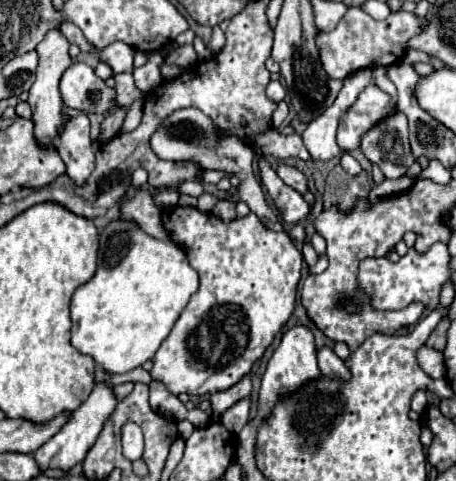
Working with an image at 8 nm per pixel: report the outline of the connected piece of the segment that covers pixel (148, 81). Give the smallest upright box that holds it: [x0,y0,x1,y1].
[135,52,163,92]

